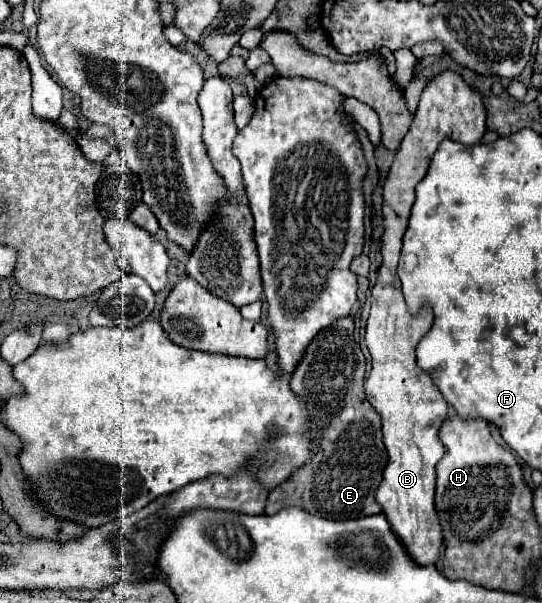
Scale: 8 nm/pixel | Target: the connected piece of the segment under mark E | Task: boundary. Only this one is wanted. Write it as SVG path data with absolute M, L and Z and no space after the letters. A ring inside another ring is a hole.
M351 316L339 318L329 328L323 328L315 340L307 346L303 354L303 362L297 364L295 372L291 374L291 388L299 396L305 398L309 416L311 416L311 442L313 442L313 460L293 472L293 476L281 484L279 488L271 490L267 496L265 514L275 514L285 506L299 506L307 512L313 512L323 518L331 520L347 520L347 518L365 518L381 512L381 506L375 500L375 490L381 484L383 470L387 464L387 450L381 440L381 418L375 408L367 402L363 392L365 380L365 356L355 342L355 324Z

